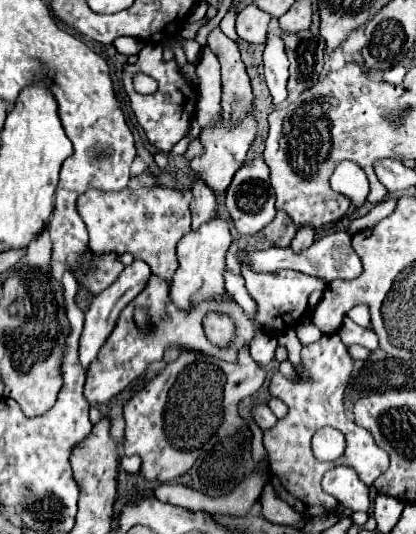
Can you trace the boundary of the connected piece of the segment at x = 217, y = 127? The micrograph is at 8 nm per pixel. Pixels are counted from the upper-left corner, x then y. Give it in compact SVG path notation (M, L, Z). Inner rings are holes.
M256 108L248 110L248 114L244 114L244 118L236 118L236 122L234 122L234 118L222 118L222 112L220 112L220 118L212 126L206 126L200 132L200 142L204 146L204 152L190 160L190 170L200 174L200 178L214 192L224 192L230 186L234 172L242 166L248 148L252 146L252 142L256 138L256 132L258 132Z

